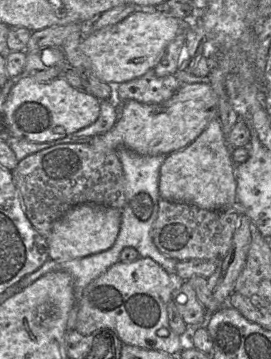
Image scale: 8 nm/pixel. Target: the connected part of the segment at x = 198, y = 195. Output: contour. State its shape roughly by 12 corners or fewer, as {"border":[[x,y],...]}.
{"border":[[217,118],[166,156],[159,195],[235,209],[235,167]]}

